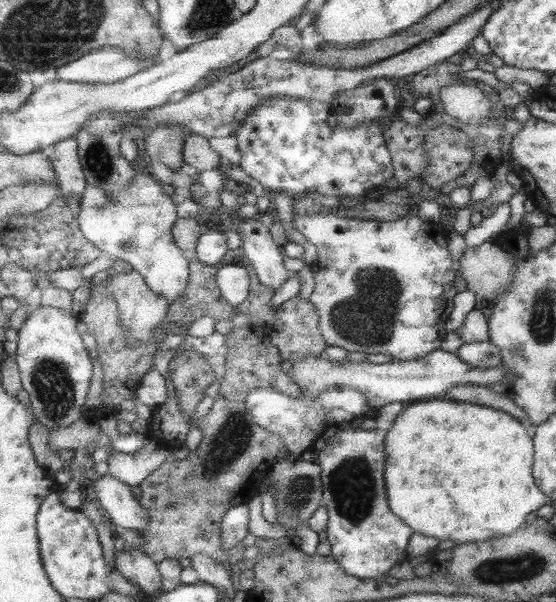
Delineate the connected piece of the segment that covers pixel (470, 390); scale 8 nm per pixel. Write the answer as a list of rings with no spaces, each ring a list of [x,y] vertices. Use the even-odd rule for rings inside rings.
[[[457,384],[455,387],[447,390],[443,396],[446,399],[455,402],[467,402],[474,404],[483,404],[483,406],[497,408],[514,415],[517,420],[527,427],[531,434],[536,433],[537,426],[531,425],[529,415],[525,413],[515,400],[508,393],[497,393],[490,386],[480,386],[477,384]]]

